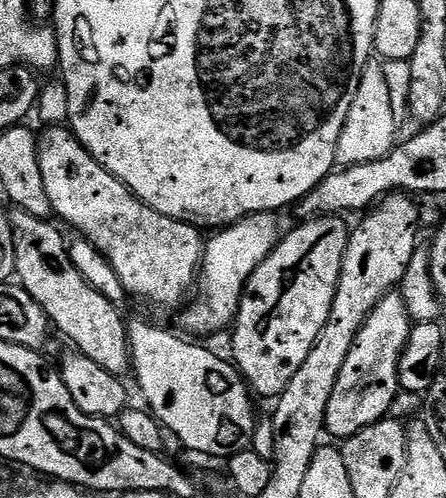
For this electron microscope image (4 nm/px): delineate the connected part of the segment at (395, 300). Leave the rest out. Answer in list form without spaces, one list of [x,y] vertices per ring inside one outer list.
[[[394,291],[374,307],[363,323],[351,347],[351,355],[347,355],[347,363],[343,363],[343,371],[339,371],[339,379],[335,379],[335,391],[331,391],[331,399],[327,403],[325,427],[328,436],[338,439],[354,437],[388,414],[385,412],[392,407],[393,400],[399,394],[399,359],[409,342],[409,312],[411,309],[405,298]]]

